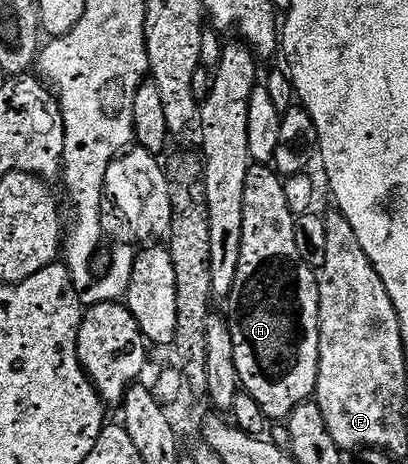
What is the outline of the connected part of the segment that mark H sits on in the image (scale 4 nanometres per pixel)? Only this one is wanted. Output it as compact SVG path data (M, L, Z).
M251 164L248 171L248 183L244 195L244 235L242 236L242 267L236 275L234 293L238 297L238 314L232 317L230 330L232 343L236 347L236 371L242 380L241 388L262 408L262 413L272 420L289 418L298 405L309 402L315 396L318 387L318 364L320 363L320 291L318 290L318 273L311 269L301 258L296 245L295 215L289 210L288 198L285 195L284 181L270 165Z

